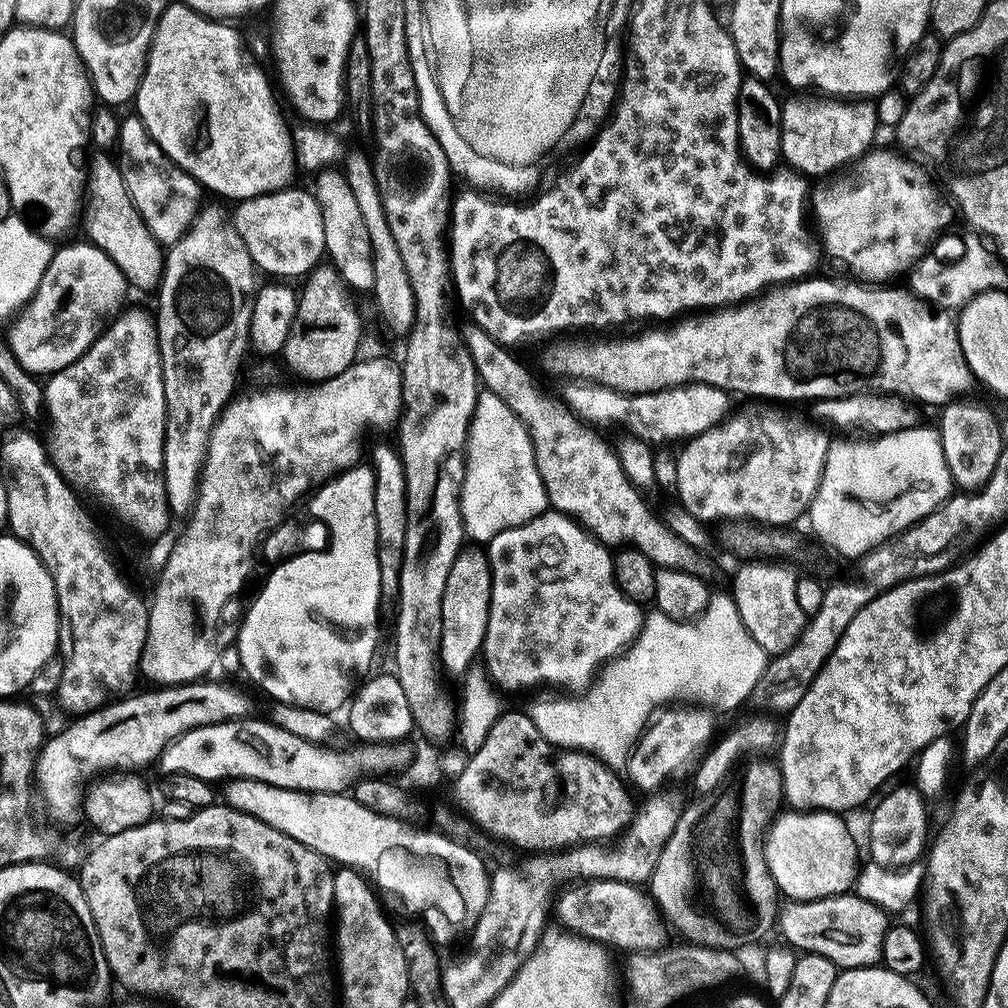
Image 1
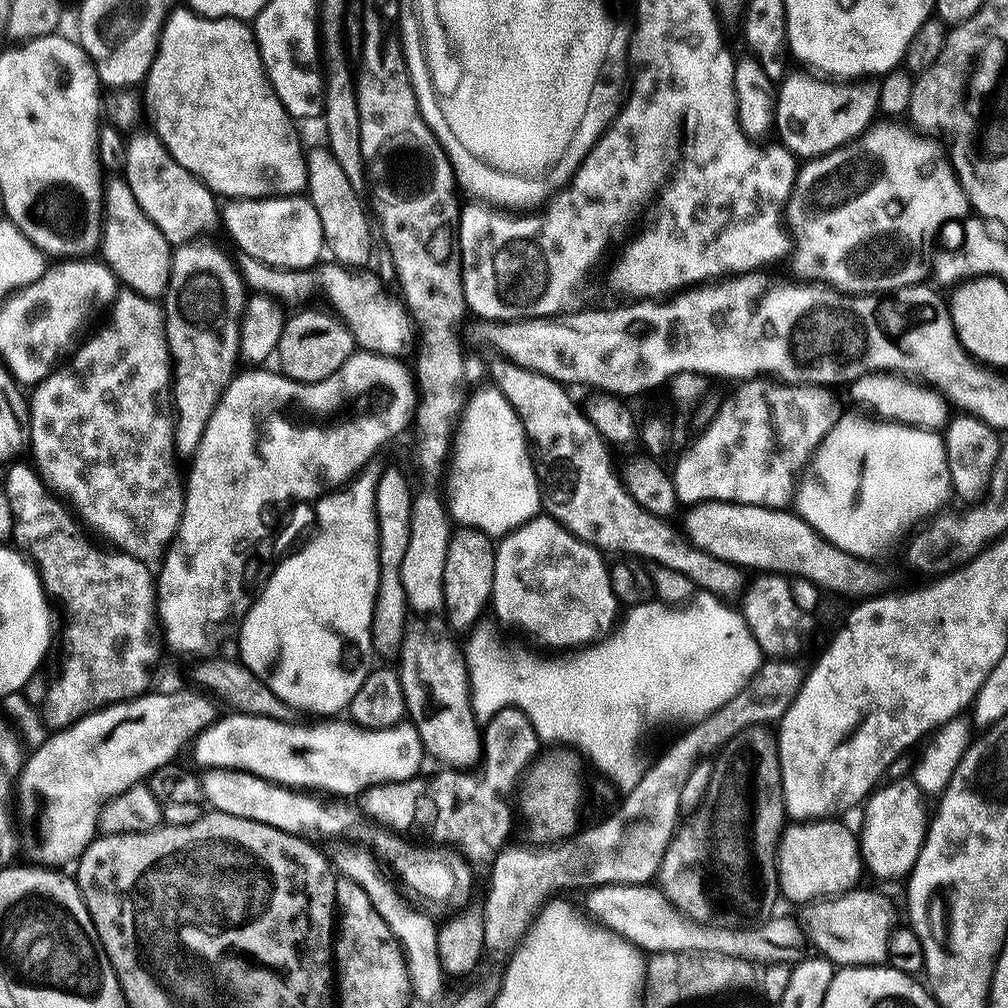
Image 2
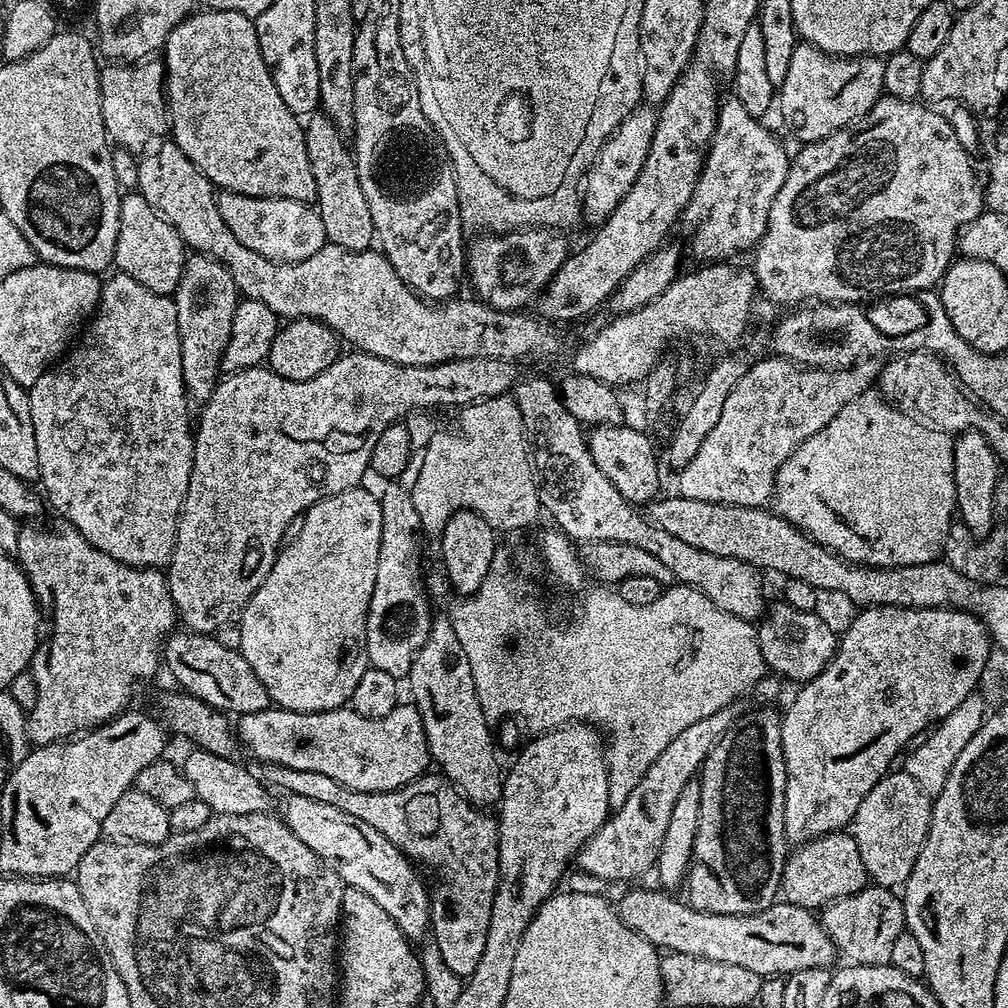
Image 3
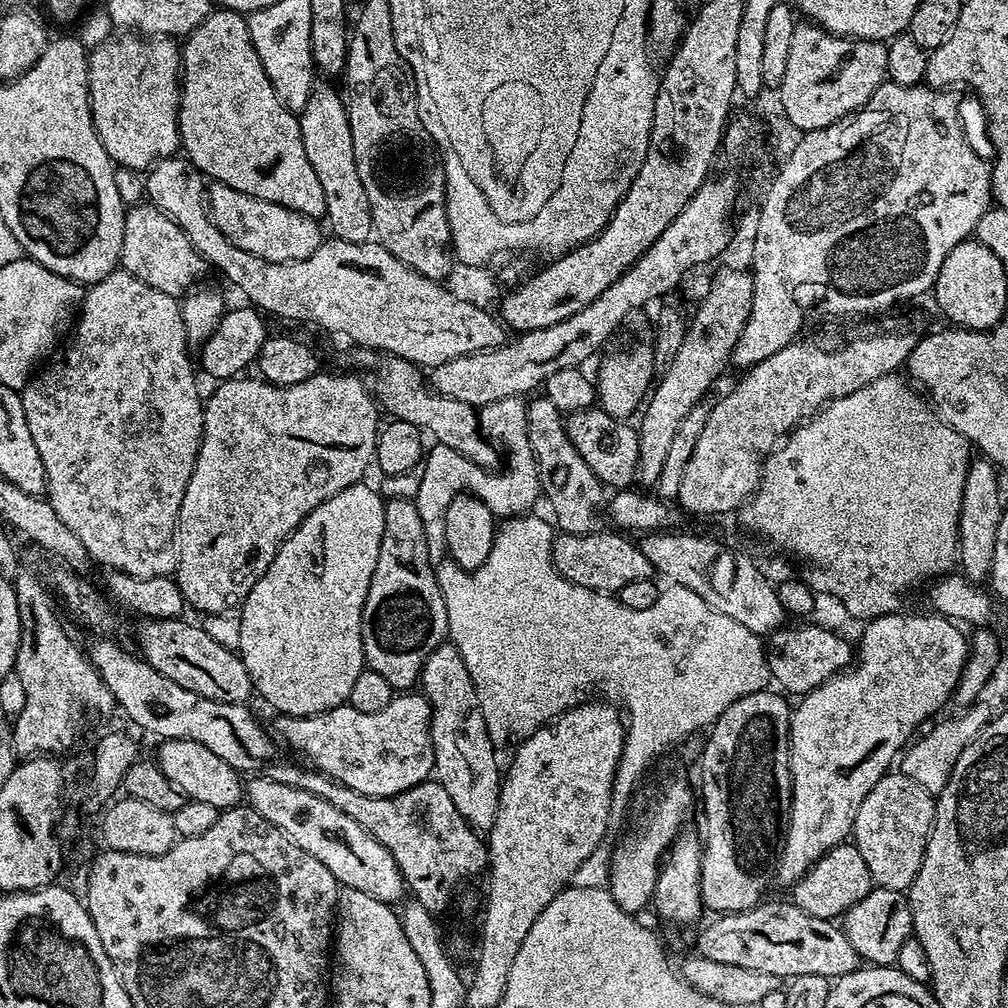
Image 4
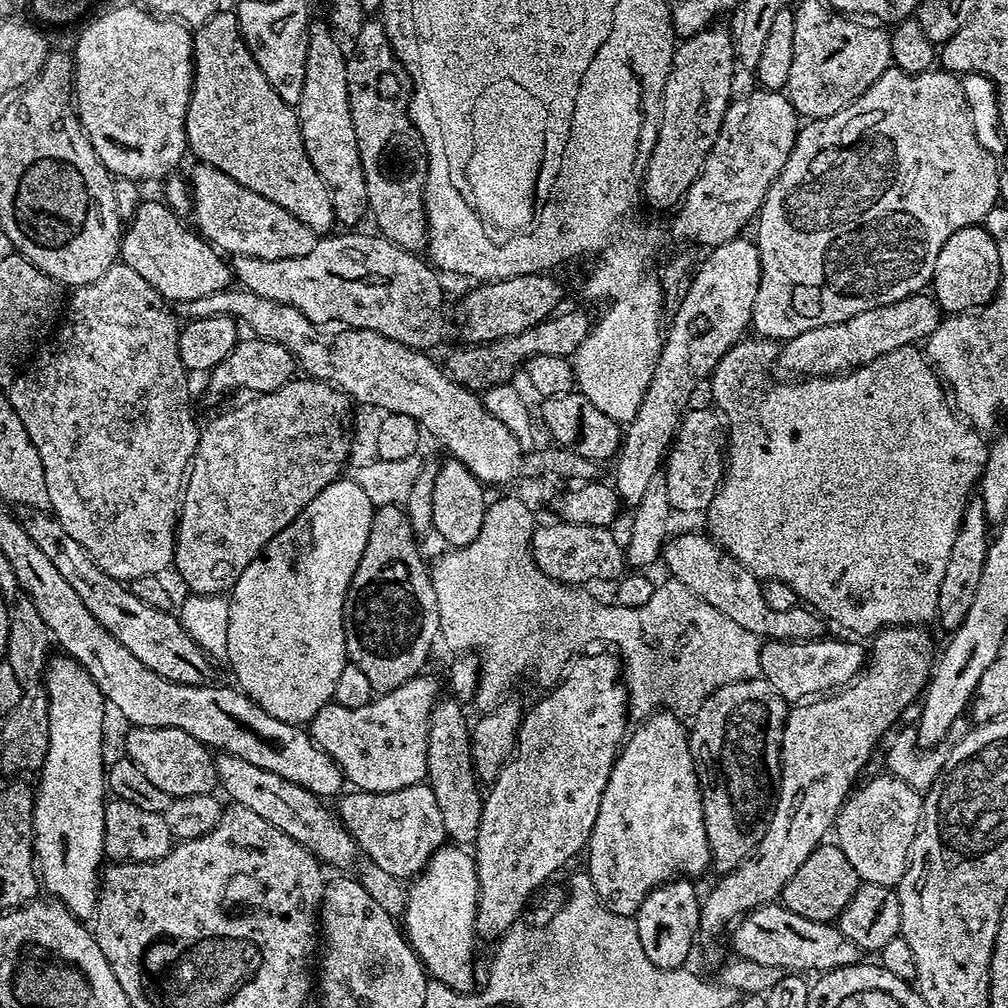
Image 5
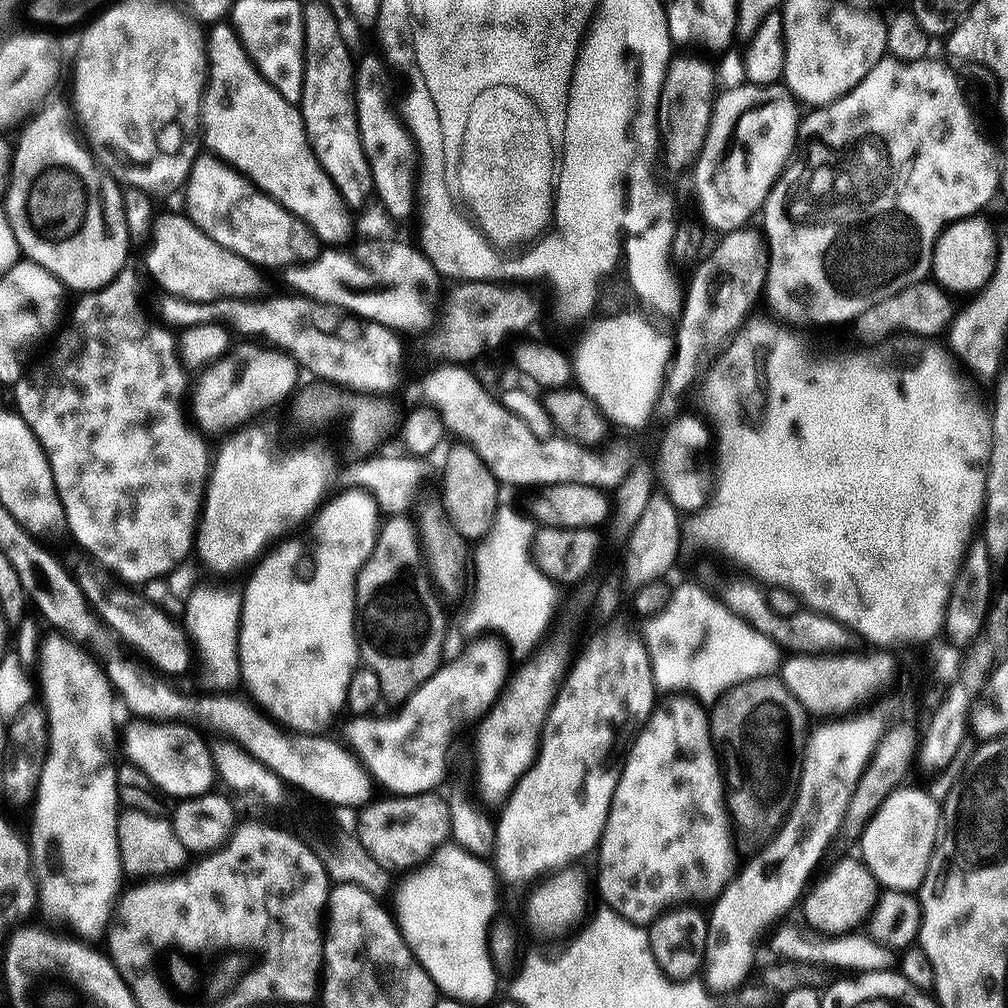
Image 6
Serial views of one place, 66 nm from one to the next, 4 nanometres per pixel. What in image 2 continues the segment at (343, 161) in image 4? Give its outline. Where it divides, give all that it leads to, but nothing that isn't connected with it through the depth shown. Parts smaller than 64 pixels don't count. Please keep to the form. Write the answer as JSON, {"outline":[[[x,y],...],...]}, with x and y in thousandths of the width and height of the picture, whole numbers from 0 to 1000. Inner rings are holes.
{"outline":[[[324,145],[317,147],[307,146],[304,151],[306,161],[306,185],[304,193],[310,199],[312,208],[315,208],[315,216],[319,220],[319,232],[321,233],[321,245],[327,251],[328,257],[334,262],[340,262],[350,268],[356,267],[369,254],[369,230],[371,234],[371,222],[367,217],[366,207],[357,199],[358,191],[343,177],[343,169],[335,163],[335,157],[331,155]]]}

